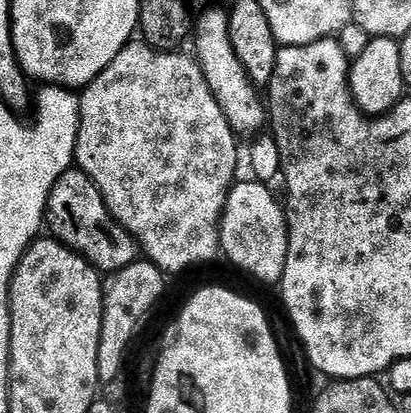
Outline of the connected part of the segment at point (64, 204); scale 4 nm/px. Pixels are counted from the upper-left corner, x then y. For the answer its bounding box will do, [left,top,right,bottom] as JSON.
[44,167,139,275]

